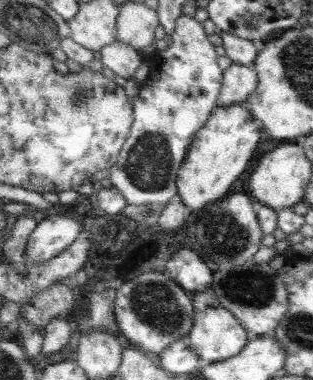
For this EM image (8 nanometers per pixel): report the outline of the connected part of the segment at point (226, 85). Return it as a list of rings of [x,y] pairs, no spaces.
[[[231,63],[222,71],[222,86],[217,95],[215,106],[240,104],[257,87],[257,78],[253,69]]]

